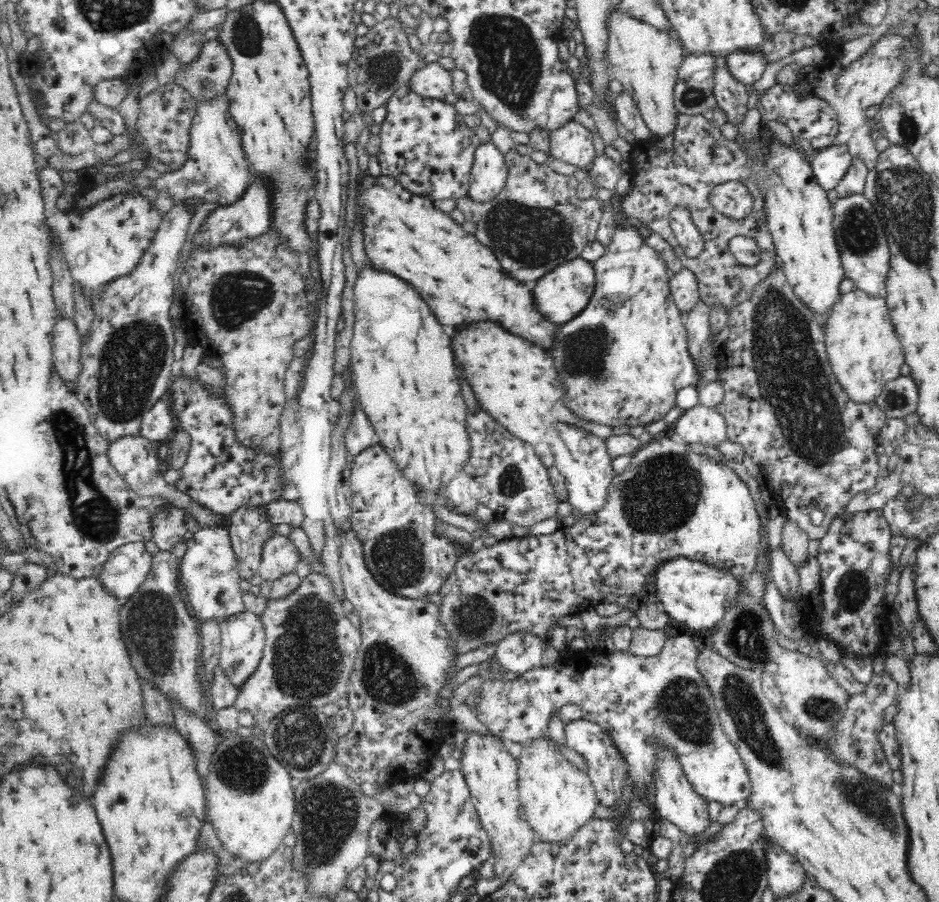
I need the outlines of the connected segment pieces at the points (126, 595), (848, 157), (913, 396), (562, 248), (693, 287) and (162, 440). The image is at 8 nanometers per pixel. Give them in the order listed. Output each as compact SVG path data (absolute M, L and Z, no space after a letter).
M132 542L120 546L97 573L97 577L108 594L125 602L140 590L153 564L153 547Z
M842 144L826 148L824 152L820 152L814 158L814 162L810 163L818 184L824 190L833 194L835 186L848 172L852 160L854 160L853 147Z
M904 372L893 381L888 381L874 402L886 412L887 419L910 421L916 415L919 402L916 381Z
M523 147L519 149L515 149L510 151L508 154L508 178L506 184L503 186L503 189L495 196L492 197L491 200L478 201L476 199L472 199L470 194L458 197L453 200L449 204L449 208L469 227L476 228L476 230L472 230L475 237L479 239L480 242L483 242L488 246L488 248L492 248L494 250L494 254L496 254L496 258L502 262L502 266L504 266L504 270L506 272L510 272L512 274L512 278L520 278L520 280L528 280L528 283L532 284L536 282L541 276L544 276L547 272L554 270L556 266L560 263L568 262L570 259L574 259L576 257L581 256L581 251L584 250L584 247L594 240L601 239L606 231L610 214L603 214L602 208L600 208L600 204L598 204L599 199L597 195L590 197L589 199L581 199L577 195L577 186L579 185L579 181L577 178L572 175L563 175L557 173L546 163L544 158L541 158L530 151L525 150Z
M682 267L679 271L672 272L670 278L671 296L674 298L678 308L686 314L698 301L700 301L698 279L688 269Z
M163 398L156 402L148 412L141 415L139 436L164 447L175 428L175 415L172 414L171 406L168 406Z

